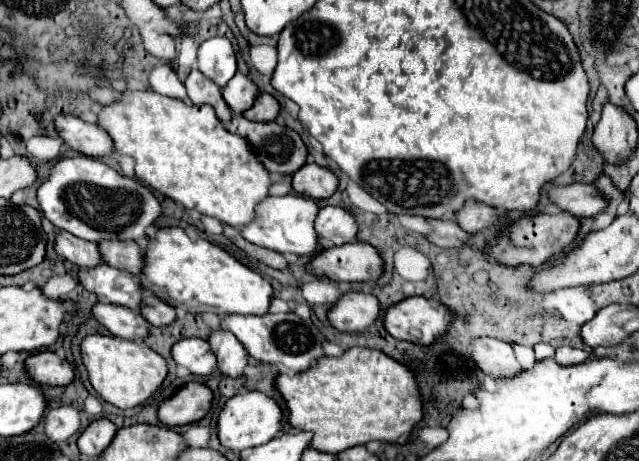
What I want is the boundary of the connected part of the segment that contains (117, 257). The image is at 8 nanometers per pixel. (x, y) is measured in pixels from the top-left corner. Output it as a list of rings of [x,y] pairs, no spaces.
[[[104,240],[98,244],[100,254],[106,264],[118,270],[126,270],[130,274],[140,276],[144,266],[144,248],[136,242],[122,242],[122,240]]]

